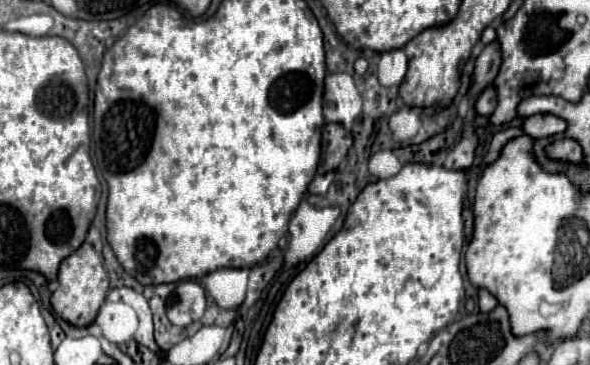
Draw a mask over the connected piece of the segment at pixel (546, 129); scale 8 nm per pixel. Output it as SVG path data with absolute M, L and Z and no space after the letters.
M538 113L524 121L524 133L528 133L534 139L550 137L550 135L562 133L564 129L566 129L566 121L550 113Z

